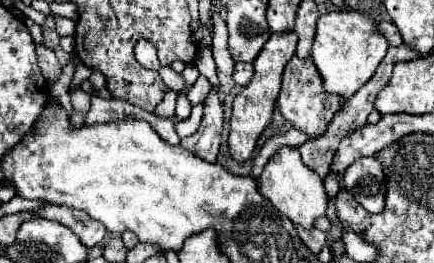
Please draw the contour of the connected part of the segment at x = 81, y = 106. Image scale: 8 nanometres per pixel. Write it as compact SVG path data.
M77 87L70 92L71 103L75 111L86 114L90 109L90 96Z

